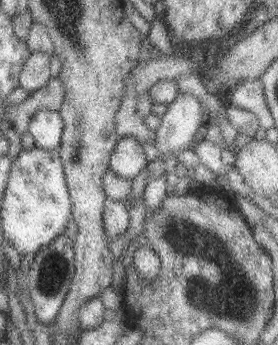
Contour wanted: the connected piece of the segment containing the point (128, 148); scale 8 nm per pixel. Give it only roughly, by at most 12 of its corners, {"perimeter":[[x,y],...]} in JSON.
{"perimeter":[[122,137],[107,166],[131,180],[147,163],[141,144]]}

